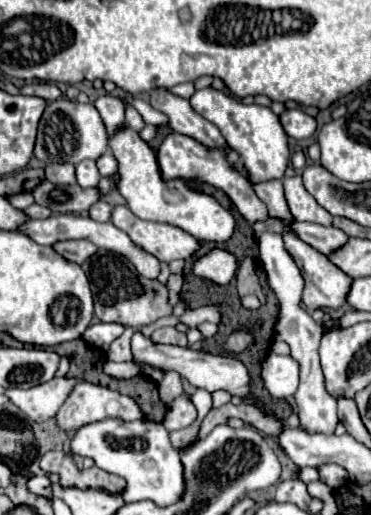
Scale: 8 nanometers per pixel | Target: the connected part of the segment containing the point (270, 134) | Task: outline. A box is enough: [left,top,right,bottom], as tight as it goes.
[190,87,290,183]

